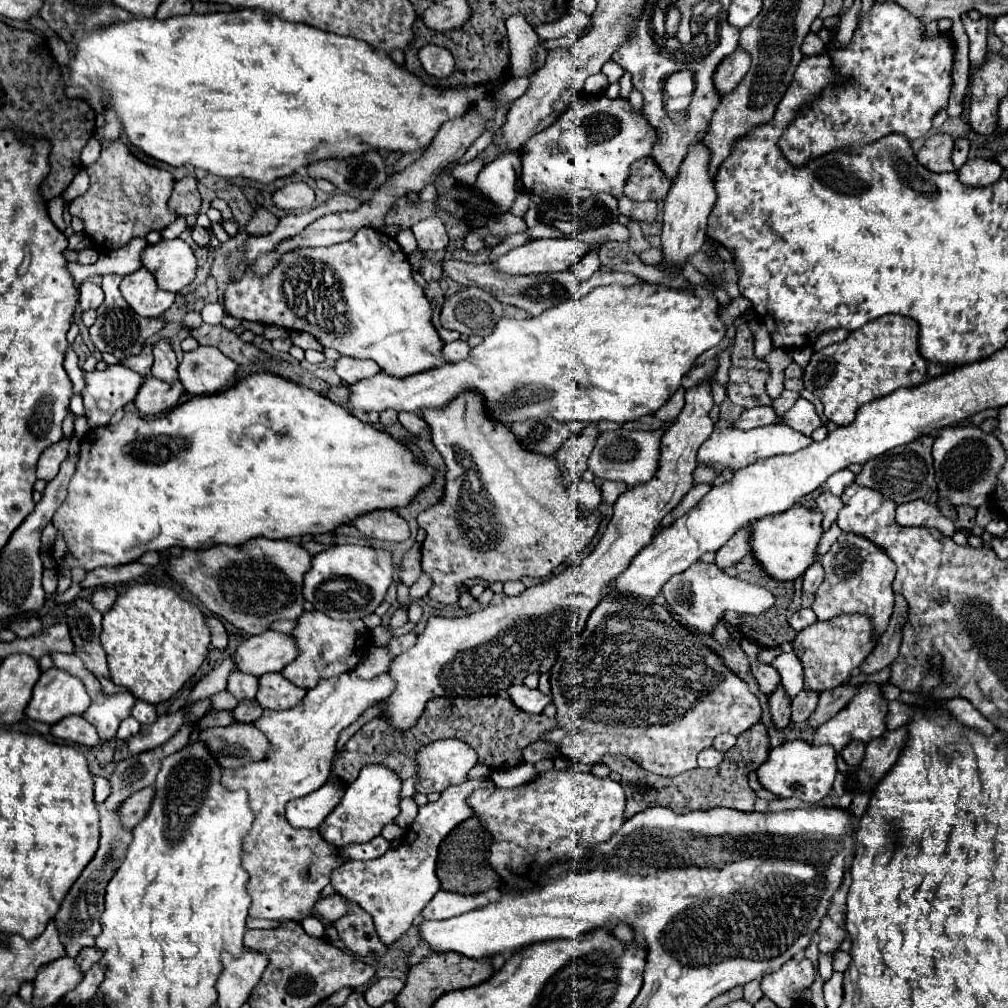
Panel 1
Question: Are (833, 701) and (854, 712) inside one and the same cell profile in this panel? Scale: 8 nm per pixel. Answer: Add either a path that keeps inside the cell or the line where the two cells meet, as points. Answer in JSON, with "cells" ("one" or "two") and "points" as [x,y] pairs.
{"cells":"two","points":[[815,731],[822,724],[828,723],[828,720],[831,720],[838,712],[845,708],[845,705],[856,694],[859,686]]}

